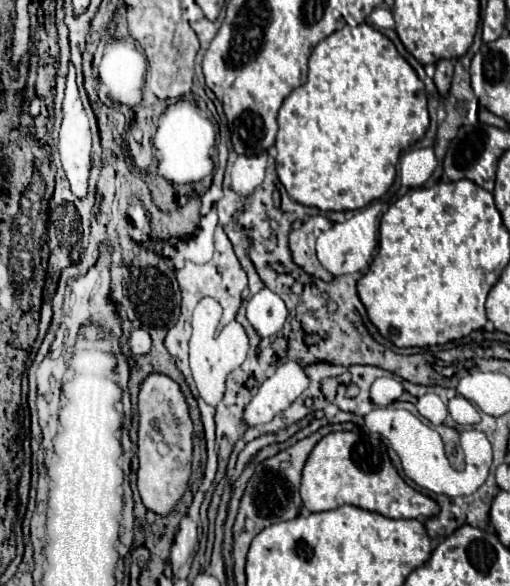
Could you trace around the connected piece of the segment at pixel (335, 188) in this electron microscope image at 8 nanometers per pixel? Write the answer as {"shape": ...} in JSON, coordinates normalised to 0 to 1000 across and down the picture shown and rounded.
{"shape":[[[702,41],[698,48],[675,44],[671,51],[655,55],[651,61],[643,61],[639,68],[631,68],[604,106],[604,137],[596,147],[584,147],[553,177],[549,191],[545,191],[545,232],[541,232],[541,294],[549,311],[557,314],[561,328],[569,331],[569,338],[584,348],[596,352],[616,352],[627,355],[631,362],[678,362],[678,358],[706,358],[714,352],[722,352],[729,341],[741,341],[745,334],[757,331],[757,324],[773,314],[776,307],[776,280],[784,273],[788,256],[812,249],[820,239],[831,235],[839,222],[839,184],[835,184],[835,157],[831,157],[831,143],[820,133],[820,126],[812,123],[812,116],[780,92],[776,78],[765,72],[761,61],[753,61],[745,51],[737,51],[725,41]]]}

